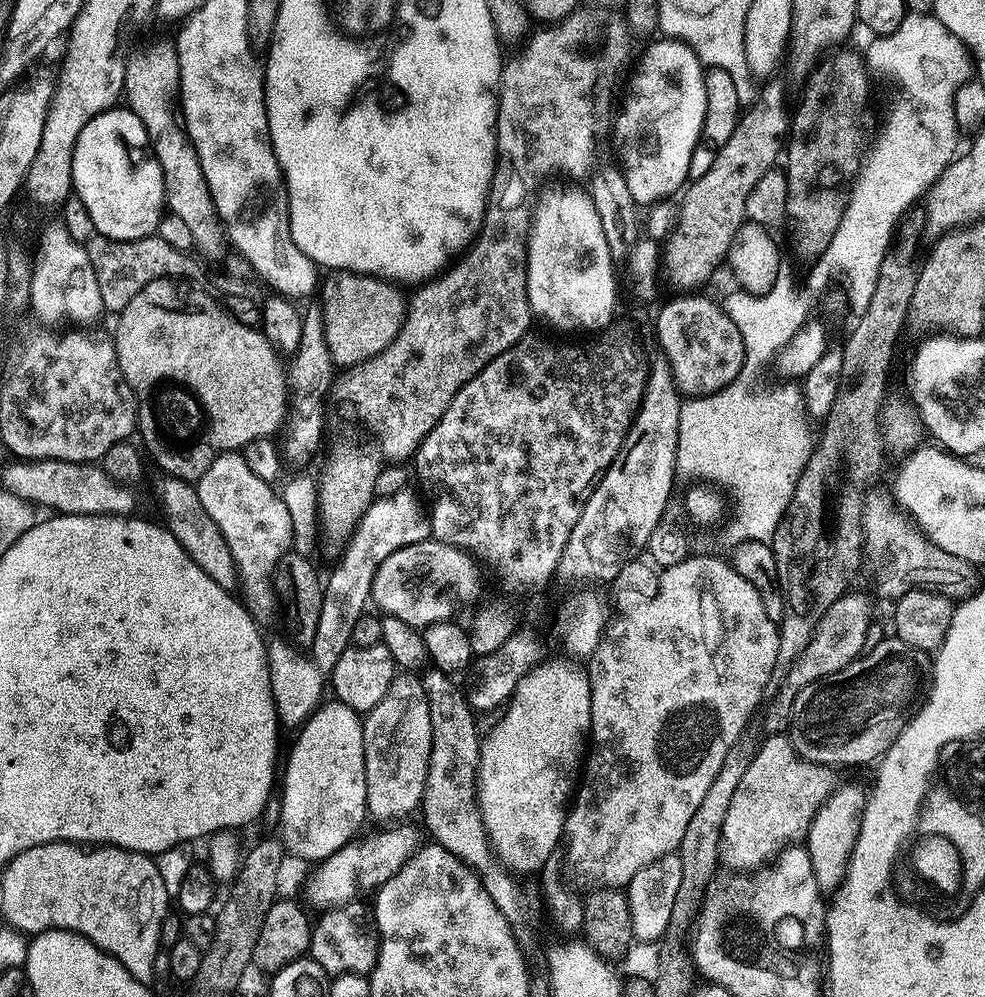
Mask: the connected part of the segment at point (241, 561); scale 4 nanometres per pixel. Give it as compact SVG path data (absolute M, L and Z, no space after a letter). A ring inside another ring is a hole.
M236 450L217 454L214 462L210 462L210 470L202 474L202 478L196 481L194 487L202 502L202 510L206 510L210 518L214 518L214 526L218 526L222 538L226 538L226 546L230 546L230 554L236 567L238 592L244 607L248 609L253 620L267 626L276 616L278 589L274 583L274 577L279 569L281 558L293 547L290 513L281 493L271 483L254 474L244 461L243 455Z

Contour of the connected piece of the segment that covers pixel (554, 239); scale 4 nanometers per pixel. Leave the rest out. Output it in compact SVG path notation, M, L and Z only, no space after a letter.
M556 188L553 190L553 192L543 192L544 191L541 191L539 195L535 197L534 211L532 214L532 219L530 221L530 231L528 234L528 301L530 302L533 313L535 313L535 315L539 317L539 319L541 316L542 319L549 320L550 323L557 324L558 327L565 328L565 330L568 332L592 332L588 334L599 333L601 330L609 327L609 325L613 323L612 315L614 315L616 312L616 272L614 269L612 269L612 267L614 267L614 261L612 258L612 251L610 250L610 246L606 242L606 234L602 230L602 218L598 218L598 210L594 206L591 195L589 195L589 193L585 191L585 189L583 192L583 190L580 188Z

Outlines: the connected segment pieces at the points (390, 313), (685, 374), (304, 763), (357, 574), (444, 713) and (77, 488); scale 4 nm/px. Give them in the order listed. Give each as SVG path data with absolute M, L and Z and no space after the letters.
M333 271L323 277L319 289L318 307L324 316L326 346L330 346L333 365L341 369L353 368L356 364L374 358L402 330L404 317L408 315L409 301L397 285L378 276L363 276L360 272Z
M704 294L677 295L677 300L670 301L656 316L656 336L664 347L663 359L667 360L676 388L684 398L714 394L731 384L744 369L744 339L740 324L732 321L714 301L700 295Z
M335 698L329 699L330 702L321 703L320 707L304 721L302 727L295 733L296 745L292 748L292 753L288 756L288 765L282 768L282 784L284 780L284 797L280 800L280 833L279 839L282 841L285 849L292 852L300 860L313 860L319 862L326 857L334 854L340 847L349 843L352 836L364 824L364 816L369 815L368 799L366 798L366 762L364 761L364 726L362 723L361 713L356 712L350 706L346 706L342 701Z
M410 490L373 501L345 547L341 564L325 581L322 613L310 645L310 658L321 673L330 674L338 658L351 647L354 625L367 611L373 576L381 562L402 546L429 539L431 532L432 522L427 507L423 507Z
M428 670L423 673L422 683L424 693L430 706L430 730L432 731L432 749L430 750L430 766L426 774L426 786L424 787L424 824L433 841L442 845L446 850L459 857L467 864L484 883L484 889L490 898L494 898L495 905L502 910L508 924L519 925L520 920L520 888L515 884L513 873L509 872L496 858L492 851L492 844L482 822L480 806L476 802L476 771L480 769L480 741L481 729L478 727L478 716L471 704L465 689L455 684L453 677L446 672Z
M33 460L12 462L4 472L3 487L14 493L24 500L29 500L41 509L52 508L53 513L63 514L65 516L127 516L133 511L132 500L129 489L120 484L115 484L107 474L104 473L103 467L95 463L75 464L65 460Z

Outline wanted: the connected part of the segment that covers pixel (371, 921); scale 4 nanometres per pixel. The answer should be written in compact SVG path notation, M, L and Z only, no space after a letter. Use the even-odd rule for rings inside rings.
M351 902L342 904L339 907L329 907L327 910L321 911L319 914L320 921L315 921L312 929L312 946L310 949L311 959L318 962L318 966L322 966L322 970L328 972L329 977L335 978L344 975L345 972L354 974L355 976L367 977L376 968L376 962L380 958L380 934L378 931L377 921L368 913L368 908L359 902Z

